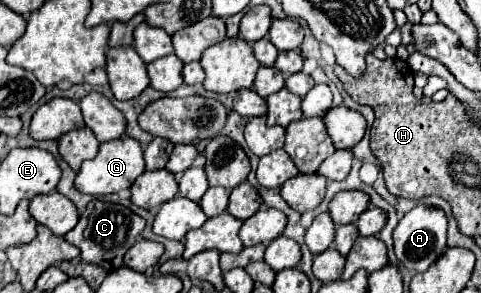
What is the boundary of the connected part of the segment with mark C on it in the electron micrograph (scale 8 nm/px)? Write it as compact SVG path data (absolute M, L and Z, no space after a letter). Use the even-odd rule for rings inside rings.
M95 199L85 207L75 229L71 229L65 235L65 241L75 245L81 251L81 261L101 265L105 271L113 271L123 265L125 251L137 241L143 227L145 227L145 221L139 215L135 215L131 209L117 203Z

